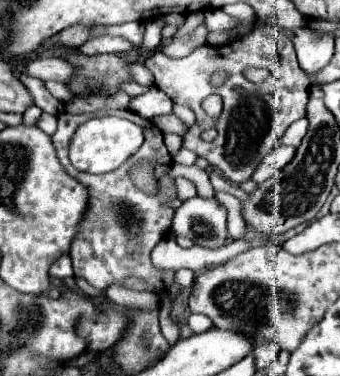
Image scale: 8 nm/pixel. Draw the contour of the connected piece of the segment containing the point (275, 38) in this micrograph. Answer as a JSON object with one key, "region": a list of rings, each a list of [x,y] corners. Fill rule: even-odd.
{"region":[[[255,24],[243,38],[231,40],[223,46],[199,46],[179,60],[155,52],[145,60],[145,64],[155,76],[155,86],[167,92],[173,102],[189,106],[197,116],[195,126],[191,126],[183,136],[183,146],[205,158],[211,166],[217,166],[233,184],[249,180],[261,160],[281,140],[285,130],[305,116],[311,82],[301,74],[295,58],[295,46],[291,46],[291,40],[277,32],[273,24]],[[273,54],[279,54],[279,64],[271,58]],[[264,68],[269,70],[269,74],[265,74]],[[215,70],[225,70],[229,74],[221,88],[213,88],[209,84]],[[235,88],[241,88],[243,92],[237,94]],[[211,94],[219,94],[223,98],[223,112],[219,118],[209,116],[201,106],[201,102]],[[207,128],[215,128],[219,132],[213,142],[201,140],[201,132]]]}

